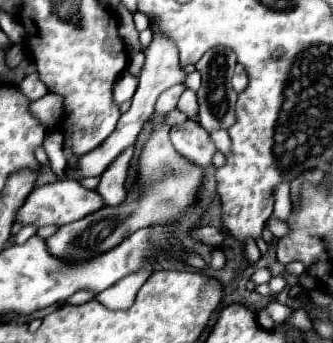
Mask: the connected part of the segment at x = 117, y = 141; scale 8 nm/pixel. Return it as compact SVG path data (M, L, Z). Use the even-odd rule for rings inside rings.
M150 22L150 30L152 30L152 42L150 46L146 48L146 62L140 70L140 82L138 82L138 88L136 88L136 94L132 98L132 106L126 114L120 116L118 120L118 126L116 130L112 132L110 138L106 138L104 144L100 144L98 148L94 148L94 152L88 152L86 156L80 156L78 158L78 168L66 168L66 176L68 178L74 178L74 180L82 180L82 178L88 178L88 176L100 176L128 146L134 144L142 124L152 116L154 112L154 104L156 104L156 98L168 90L170 86L174 84L184 84L186 82L186 72L184 68L180 66L180 60L178 60L178 48L176 44L164 34L158 30L158 26L154 22Z

